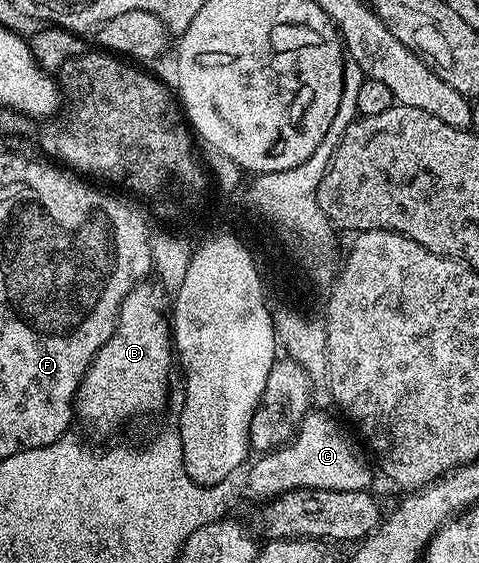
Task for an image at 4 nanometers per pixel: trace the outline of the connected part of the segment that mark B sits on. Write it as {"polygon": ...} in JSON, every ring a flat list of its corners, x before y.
{"polygon":[[140,282,121,302,117,326,109,342,97,350,81,386,75,391,75,416,78,423,80,420,84,430,95,436,107,436,138,416,151,416,161,411,167,404,167,391,171,388,171,360,173,364,173,333,168,317,159,309,159,300,155,297,151,282]]}

